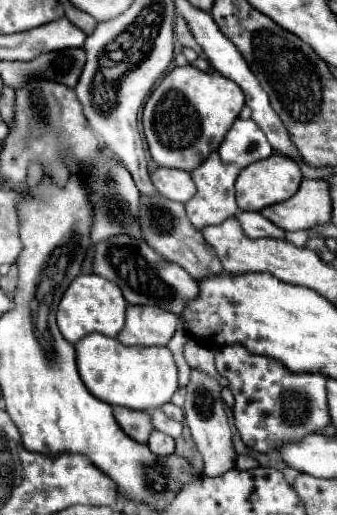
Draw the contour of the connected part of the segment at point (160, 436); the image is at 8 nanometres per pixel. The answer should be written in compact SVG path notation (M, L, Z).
M157 430L149 436L147 446L151 448L153 454L159 454L159 456L167 456L167 454L175 452L175 440L171 436L165 436L163 432L157 432Z

